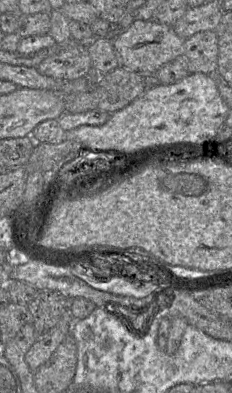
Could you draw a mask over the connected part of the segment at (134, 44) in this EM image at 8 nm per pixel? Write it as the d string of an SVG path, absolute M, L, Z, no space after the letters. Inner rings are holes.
M152 19L135 20L128 29L116 35L112 43L121 67L129 71L137 72L140 75L154 75L161 67L182 55L184 40L175 33L172 26Z

